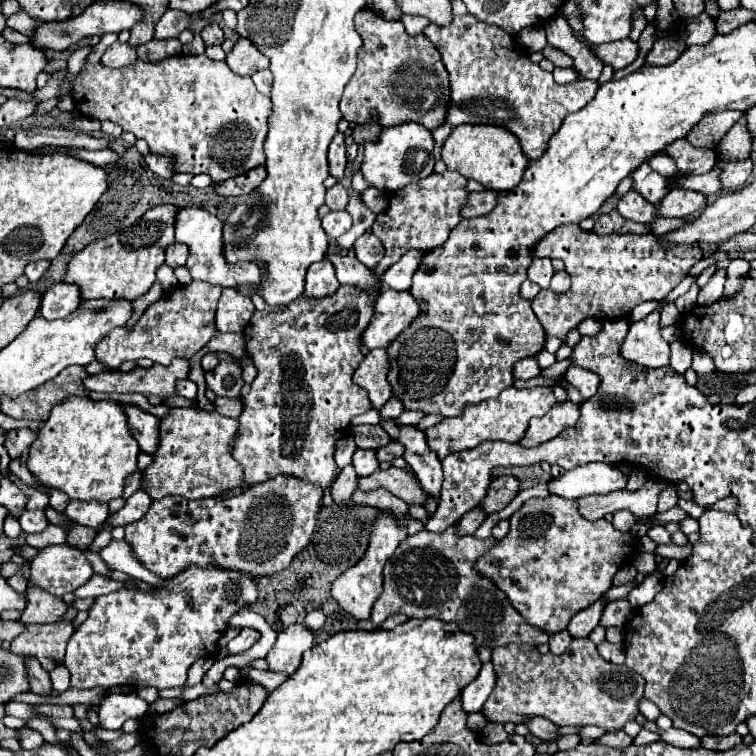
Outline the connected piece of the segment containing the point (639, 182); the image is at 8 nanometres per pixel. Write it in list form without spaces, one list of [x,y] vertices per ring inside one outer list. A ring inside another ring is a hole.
[[[648,163],[642,165],[642,169],[636,169],[632,173],[632,177],[634,177],[634,189],[642,197],[646,197],[646,201],[650,201],[652,205],[660,205],[660,201],[672,189],[672,181],[666,179],[666,177],[662,177],[654,169],[650,169]]]

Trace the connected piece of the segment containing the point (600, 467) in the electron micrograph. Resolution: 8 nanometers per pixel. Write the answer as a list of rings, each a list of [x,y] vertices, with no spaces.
[[[590,463],[566,471],[562,477],[552,479],[548,483],[548,493],[578,499],[592,493],[612,493],[626,487],[628,477],[622,475],[614,465],[606,463]]]

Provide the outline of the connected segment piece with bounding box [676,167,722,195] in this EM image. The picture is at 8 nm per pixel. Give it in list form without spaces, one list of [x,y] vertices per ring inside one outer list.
[[[714,167],[706,175],[678,175],[676,185],[684,187],[684,189],[694,189],[694,191],[700,191],[700,193],[714,195],[714,193],[722,191],[722,185],[718,181],[718,173],[720,173],[720,169]]]

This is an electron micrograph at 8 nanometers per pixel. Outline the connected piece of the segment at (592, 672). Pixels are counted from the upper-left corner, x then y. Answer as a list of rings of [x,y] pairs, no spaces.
[[[574,639],[570,649],[556,657],[552,653],[542,655],[534,645],[502,645],[492,649],[492,665],[496,673],[496,687],[482,707],[482,713],[492,723],[526,723],[532,717],[546,717],[558,727],[562,725],[598,725],[608,731],[618,731],[632,721],[638,711],[638,701],[644,695],[642,675],[630,671],[626,665],[614,665],[604,661],[596,645],[590,639]]]

